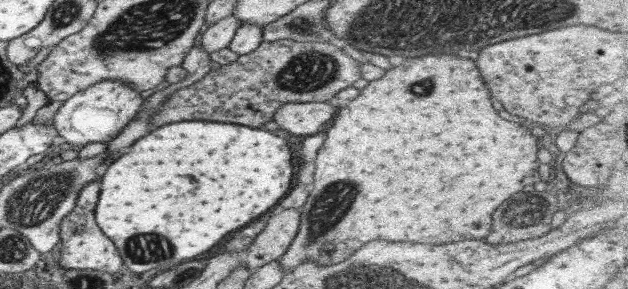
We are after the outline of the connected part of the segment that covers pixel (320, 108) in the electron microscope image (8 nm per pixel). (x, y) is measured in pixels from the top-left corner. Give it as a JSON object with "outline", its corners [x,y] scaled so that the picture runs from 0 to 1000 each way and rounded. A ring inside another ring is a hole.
{"outline":[[[459,353],[436,381],[432,415],[462,464],[487,474],[514,460],[535,384],[522,353]]]}

